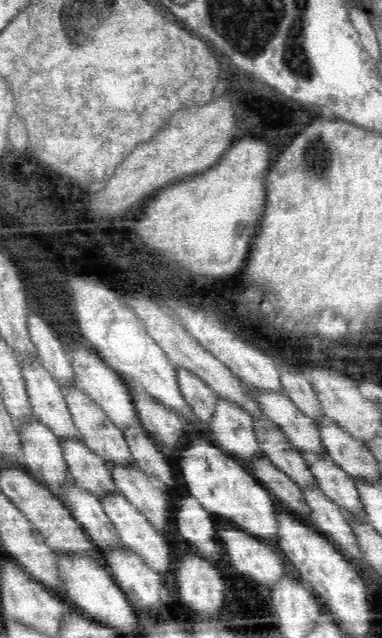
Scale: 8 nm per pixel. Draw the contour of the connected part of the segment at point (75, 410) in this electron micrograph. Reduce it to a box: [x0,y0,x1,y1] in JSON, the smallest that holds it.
[66,387,137,469]

